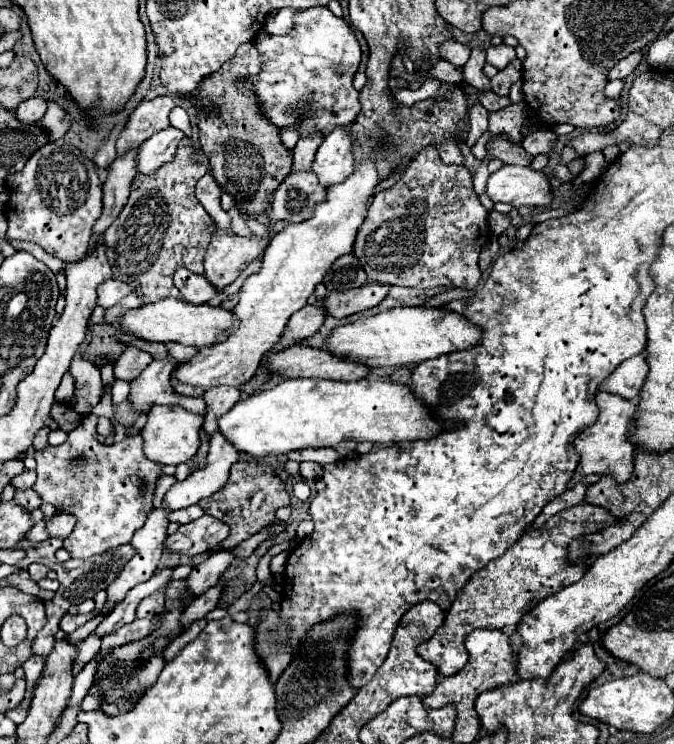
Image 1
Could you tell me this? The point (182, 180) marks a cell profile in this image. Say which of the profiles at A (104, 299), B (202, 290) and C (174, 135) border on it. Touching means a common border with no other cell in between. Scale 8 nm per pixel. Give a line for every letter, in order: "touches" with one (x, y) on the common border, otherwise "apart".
A: touches (123, 282)
B: touches (187, 270)
C: touches (165, 163)

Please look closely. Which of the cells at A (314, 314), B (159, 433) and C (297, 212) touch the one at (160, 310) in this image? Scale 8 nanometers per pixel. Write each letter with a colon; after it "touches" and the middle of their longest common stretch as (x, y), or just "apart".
A: apart
B: apart
C: apart

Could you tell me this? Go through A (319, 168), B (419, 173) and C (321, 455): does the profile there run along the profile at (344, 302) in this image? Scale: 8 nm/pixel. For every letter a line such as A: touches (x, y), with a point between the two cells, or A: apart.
A: apart
B: touches (379, 283)
C: apart

